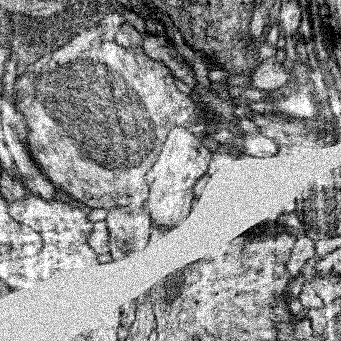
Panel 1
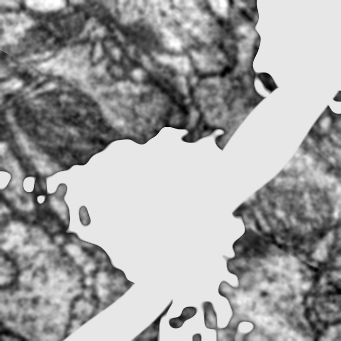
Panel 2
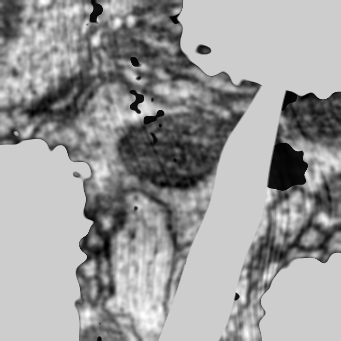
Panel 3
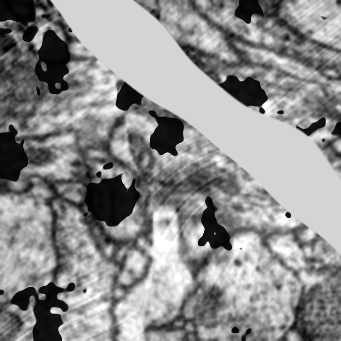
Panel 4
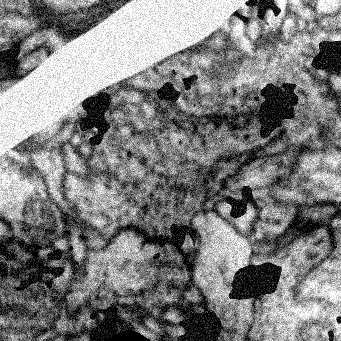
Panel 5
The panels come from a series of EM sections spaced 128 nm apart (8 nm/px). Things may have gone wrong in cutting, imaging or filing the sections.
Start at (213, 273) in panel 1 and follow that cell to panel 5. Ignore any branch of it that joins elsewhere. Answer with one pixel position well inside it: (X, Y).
(125, 272)

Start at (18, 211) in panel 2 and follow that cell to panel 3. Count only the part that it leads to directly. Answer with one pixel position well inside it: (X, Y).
(291, 217)

